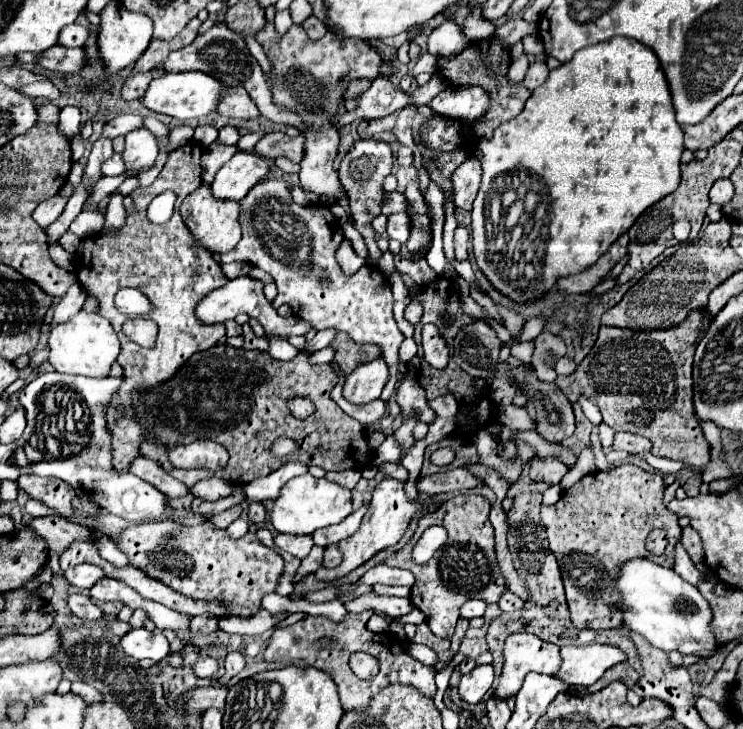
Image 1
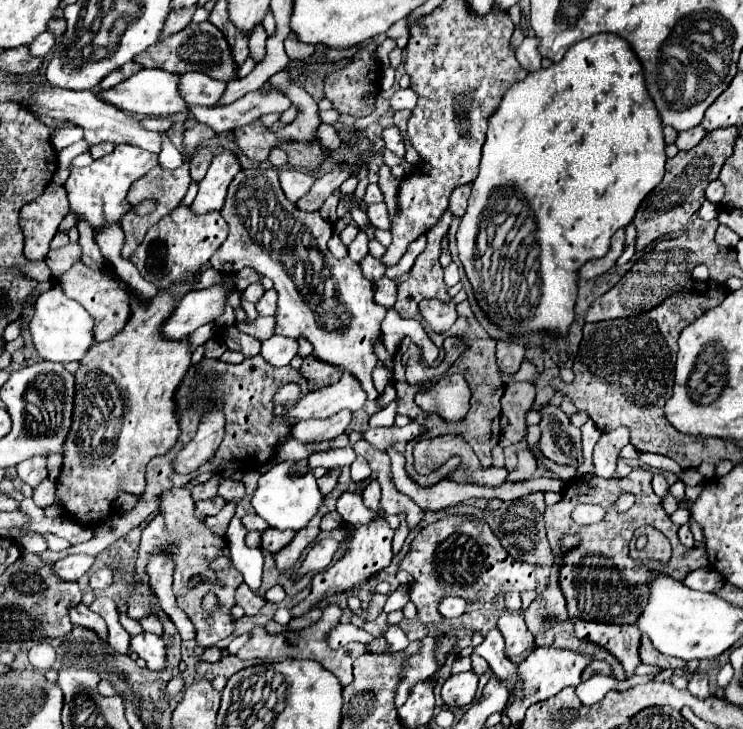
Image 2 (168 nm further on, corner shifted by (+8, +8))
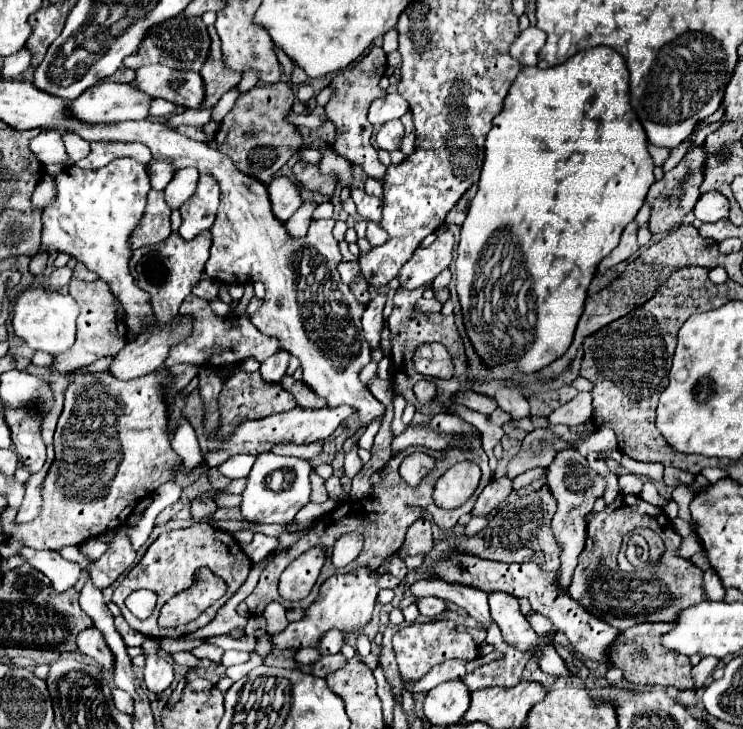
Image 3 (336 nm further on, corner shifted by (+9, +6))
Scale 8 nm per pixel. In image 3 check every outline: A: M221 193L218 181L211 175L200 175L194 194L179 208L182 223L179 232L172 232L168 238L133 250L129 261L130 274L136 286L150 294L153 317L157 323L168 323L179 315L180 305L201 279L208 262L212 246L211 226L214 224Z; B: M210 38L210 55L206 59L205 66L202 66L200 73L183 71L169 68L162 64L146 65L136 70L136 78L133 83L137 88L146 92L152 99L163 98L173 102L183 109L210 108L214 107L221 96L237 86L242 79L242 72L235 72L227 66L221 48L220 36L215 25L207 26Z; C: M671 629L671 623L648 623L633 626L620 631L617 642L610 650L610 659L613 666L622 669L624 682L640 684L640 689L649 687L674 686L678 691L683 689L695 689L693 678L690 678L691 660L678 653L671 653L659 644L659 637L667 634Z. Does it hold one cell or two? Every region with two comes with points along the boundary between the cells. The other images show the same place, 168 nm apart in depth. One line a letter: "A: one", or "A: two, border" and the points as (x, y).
A: two, border (210, 229), (204, 229), (189, 239), (183, 237), (180, 232)
B: two, border (200, 73), (205, 86), (203, 106)
C: one

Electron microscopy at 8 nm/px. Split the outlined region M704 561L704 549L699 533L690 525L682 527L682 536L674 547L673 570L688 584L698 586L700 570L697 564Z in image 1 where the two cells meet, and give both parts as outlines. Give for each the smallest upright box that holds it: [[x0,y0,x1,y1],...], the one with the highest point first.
[[681,525,704,564],[672,539,700,586]]

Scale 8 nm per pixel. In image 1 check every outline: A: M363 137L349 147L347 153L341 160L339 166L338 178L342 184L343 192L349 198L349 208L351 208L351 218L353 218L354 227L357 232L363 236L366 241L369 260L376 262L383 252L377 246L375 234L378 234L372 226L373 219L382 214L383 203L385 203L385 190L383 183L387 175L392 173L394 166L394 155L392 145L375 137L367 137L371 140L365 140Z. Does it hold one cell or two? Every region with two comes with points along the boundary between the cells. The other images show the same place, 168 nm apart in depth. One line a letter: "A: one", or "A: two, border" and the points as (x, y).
A: one

